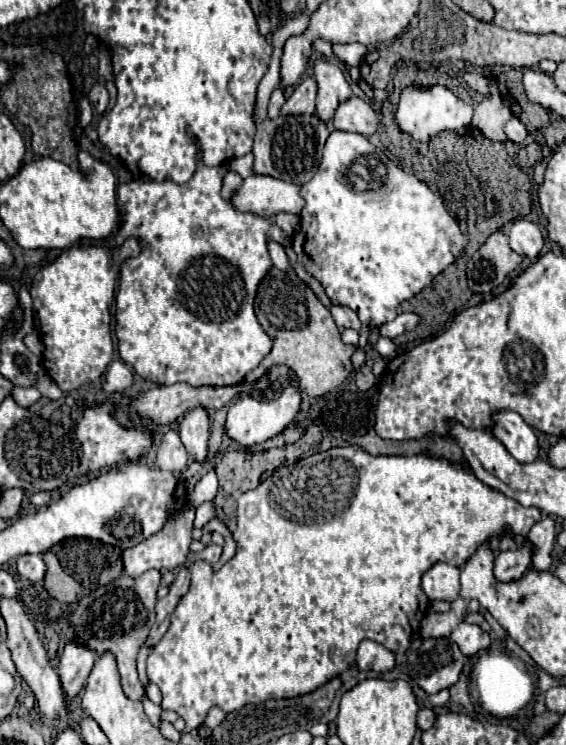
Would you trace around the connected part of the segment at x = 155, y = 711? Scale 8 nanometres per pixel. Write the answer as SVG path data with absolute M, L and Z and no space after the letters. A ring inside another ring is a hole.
M147 696L146 699L143 701L143 707L145 713L148 715L150 722L154 725L154 727L158 727L159 729L159 722L160 722L160 714L162 713L162 708L158 705L155 705Z

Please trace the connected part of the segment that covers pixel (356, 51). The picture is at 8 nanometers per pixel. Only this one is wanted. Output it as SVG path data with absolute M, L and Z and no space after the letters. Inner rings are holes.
M360 43L334 44L332 49L334 55L336 55L340 61L344 61L348 67L358 67L360 61L362 61L364 55L366 55L366 47L360 45Z

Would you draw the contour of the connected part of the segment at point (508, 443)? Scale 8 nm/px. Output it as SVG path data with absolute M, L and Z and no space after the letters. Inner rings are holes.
M514 411L492 413L492 435L518 463L532 463L538 457L538 439L532 427Z

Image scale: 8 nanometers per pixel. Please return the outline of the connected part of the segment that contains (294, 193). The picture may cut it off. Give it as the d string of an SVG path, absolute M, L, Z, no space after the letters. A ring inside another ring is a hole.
M256 173L242 181L240 191L232 195L230 203L238 211L248 211L266 219L274 219L280 211L298 215L304 207L298 185Z

